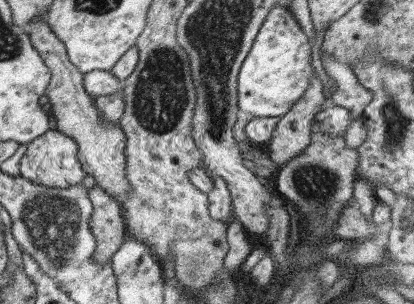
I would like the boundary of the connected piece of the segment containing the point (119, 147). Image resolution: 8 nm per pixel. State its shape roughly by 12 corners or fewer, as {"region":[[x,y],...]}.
{"region":[[47,20],[28,36],[51,74],[55,129],[118,201],[130,194],[125,132],[85,91]]}

